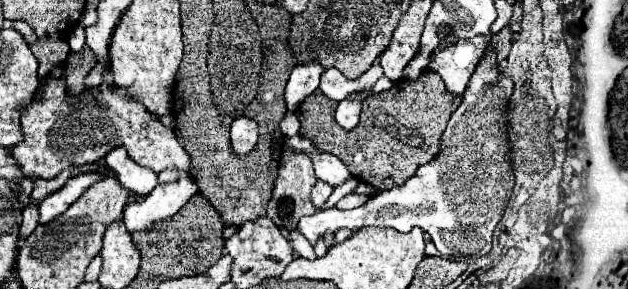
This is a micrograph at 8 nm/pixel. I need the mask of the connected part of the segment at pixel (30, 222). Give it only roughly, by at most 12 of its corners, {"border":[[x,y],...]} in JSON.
{"border":[[37,208],[23,210],[19,240],[25,240],[37,228]]}

